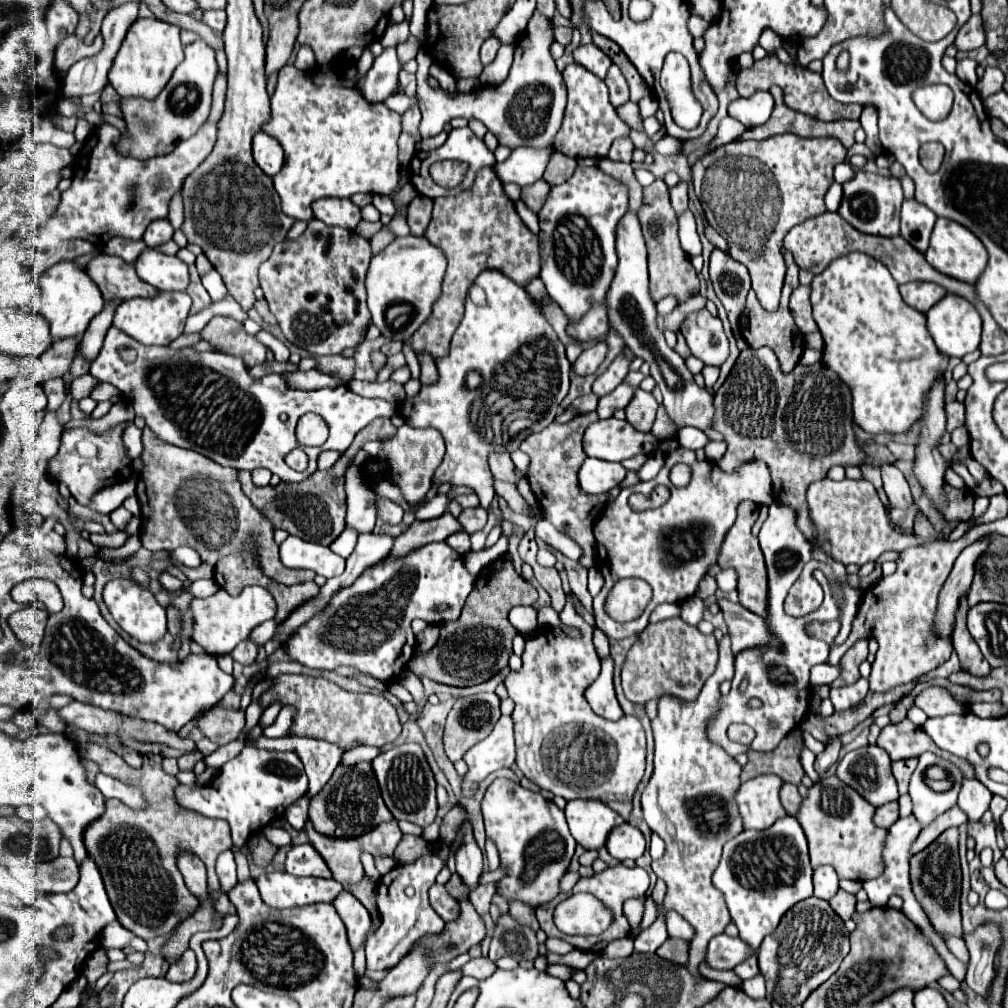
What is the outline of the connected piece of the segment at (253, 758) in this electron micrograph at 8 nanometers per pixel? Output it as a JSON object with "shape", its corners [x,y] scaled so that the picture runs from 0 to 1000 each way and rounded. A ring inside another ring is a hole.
{"shape":[[[242,727],[242,743],[236,751],[222,757],[216,765],[216,771],[202,781],[190,783],[190,781],[177,781],[175,791],[177,797],[185,803],[196,805],[204,811],[218,811],[228,816],[230,822],[230,834],[234,840],[240,840],[246,830],[260,820],[268,818],[276,811],[282,809],[282,805],[294,797],[300,789],[306,785],[306,769],[302,765],[302,759],[292,745],[266,745],[252,741],[252,731],[248,727]]]}

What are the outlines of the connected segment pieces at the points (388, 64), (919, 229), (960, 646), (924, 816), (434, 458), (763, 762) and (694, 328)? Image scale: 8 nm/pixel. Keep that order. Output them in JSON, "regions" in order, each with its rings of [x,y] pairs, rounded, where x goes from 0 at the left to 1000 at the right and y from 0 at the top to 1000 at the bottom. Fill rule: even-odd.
{"regions":[[[[383,47],[379,55],[371,59],[367,70],[355,80],[359,96],[363,96],[367,102],[381,100],[391,93],[396,72],[397,61],[393,55],[393,47]]],[[[897,197],[893,209],[893,233],[905,245],[915,251],[921,247],[921,237],[927,221],[929,213],[919,203],[913,203],[909,197]]],[[[958,590],[952,594],[950,604],[948,604],[948,616],[946,616],[946,624],[944,624],[944,640],[952,652],[952,662],[954,666],[968,670],[968,672],[980,672],[984,662],[980,660],[980,656],[974,652],[968,636],[962,632],[960,624],[958,624],[958,608],[960,608],[960,596]]],[[[915,747],[911,761],[903,773],[903,791],[905,791],[905,809],[911,813],[911,816],[915,820],[923,818],[931,809],[935,809],[937,805],[940,805],[950,791],[954,779],[954,767],[938,753],[929,751],[927,747]],[[931,759],[935,763],[938,763],[938,767],[944,771],[946,779],[944,783],[937,785],[937,787],[927,787],[919,777],[917,777],[917,767],[921,761]]],[[[401,420],[389,434],[381,434],[377,439],[379,439],[377,449],[373,453],[365,453],[363,459],[359,461],[361,473],[363,477],[367,477],[367,483],[375,475],[385,475],[399,487],[405,499],[415,499],[417,495],[421,495],[423,489],[427,487],[431,467],[435,465],[440,453],[438,432],[431,426],[411,426]]],[[[788,727],[780,729],[778,735],[768,745],[762,747],[744,745],[742,751],[744,751],[742,759],[736,761],[736,771],[734,771],[736,775],[760,767],[760,769],[772,769],[776,771],[776,775],[784,775],[792,779],[798,769],[798,763],[792,755],[792,735]]],[[[702,307],[687,309],[676,321],[675,327],[685,348],[687,348],[687,352],[696,356],[698,362],[714,364],[716,358],[720,358],[720,354],[722,354],[722,336],[720,336],[720,330],[718,330],[714,314],[708,314]]]]}

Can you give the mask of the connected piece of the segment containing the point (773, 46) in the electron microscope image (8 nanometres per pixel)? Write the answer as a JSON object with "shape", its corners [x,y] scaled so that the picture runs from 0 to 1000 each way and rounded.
{"shape":[[[758,29],[756,39],[754,39],[754,45],[762,51],[762,55],[768,55],[770,49],[776,47],[776,39],[770,33],[766,33],[766,29]]]}

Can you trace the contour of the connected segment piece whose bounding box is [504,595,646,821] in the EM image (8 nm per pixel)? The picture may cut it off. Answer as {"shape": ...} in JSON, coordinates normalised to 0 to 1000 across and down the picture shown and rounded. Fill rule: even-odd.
{"shape":[[[565,590],[556,606],[556,616],[558,620],[573,622],[577,626],[577,634],[565,634],[556,622],[534,622],[522,634],[518,662],[514,666],[506,666],[500,674],[506,693],[512,697],[508,707],[512,759],[536,783],[544,783],[562,795],[593,793],[623,814],[627,791],[641,759],[639,723],[632,711],[619,709],[611,716],[601,715],[585,703],[579,693],[579,686],[595,668],[595,654],[587,638],[589,622],[571,608],[569,594]],[[577,743],[581,745],[579,753],[554,751],[556,745],[565,747]]]}

